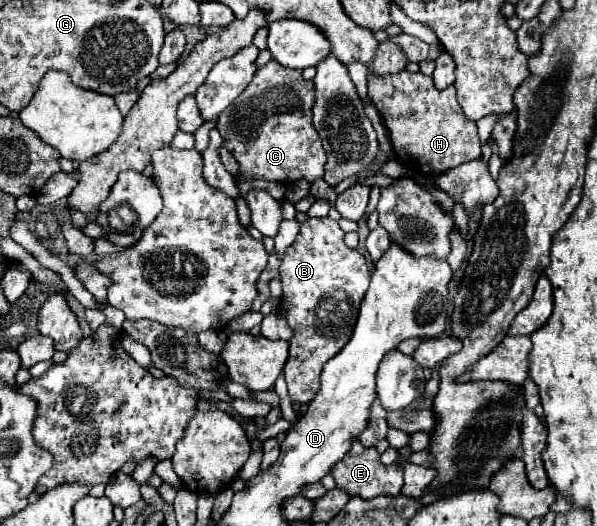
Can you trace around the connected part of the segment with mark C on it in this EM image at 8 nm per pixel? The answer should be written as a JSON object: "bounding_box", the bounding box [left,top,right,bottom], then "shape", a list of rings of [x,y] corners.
{"bounding_box":[218,60,326,184],"shape":[[[270,60],[266,66],[262,66],[244,94],[224,110],[218,118],[218,132],[224,138],[224,148],[236,158],[240,164],[240,182],[246,180],[272,180],[272,182],[298,182],[308,180],[310,184],[324,176],[324,164],[326,164],[326,152],[322,148],[322,142],[318,138],[316,128],[312,126],[312,106],[314,106],[314,82],[304,80],[300,70],[290,70],[280,66],[276,60]]]}

